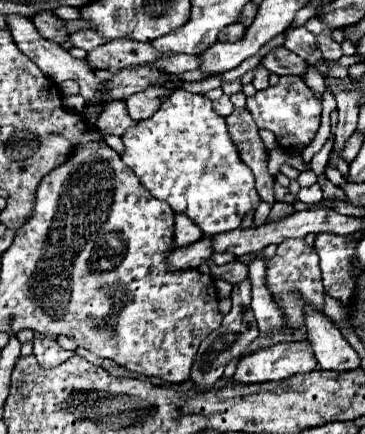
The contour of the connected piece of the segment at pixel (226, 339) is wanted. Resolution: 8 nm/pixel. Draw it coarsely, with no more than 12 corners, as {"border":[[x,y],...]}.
{"border":[[250,282],[232,288],[232,310],[198,348],[190,382],[212,386],[258,336]]}

